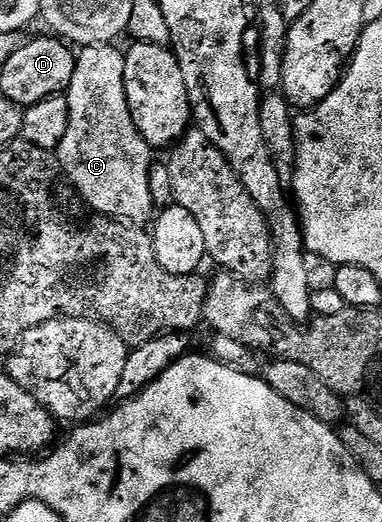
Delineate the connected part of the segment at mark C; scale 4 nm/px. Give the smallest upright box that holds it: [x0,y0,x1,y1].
[54,44,154,224]

